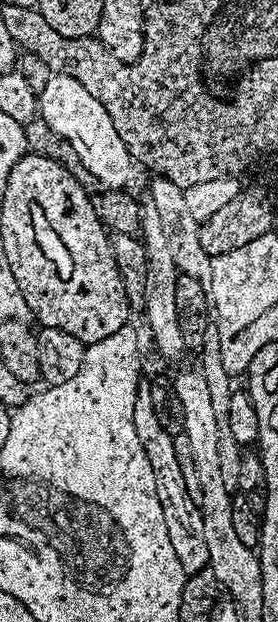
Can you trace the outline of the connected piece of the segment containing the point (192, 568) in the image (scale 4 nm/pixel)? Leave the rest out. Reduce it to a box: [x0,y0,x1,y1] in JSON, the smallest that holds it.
[130,387,210,578]

